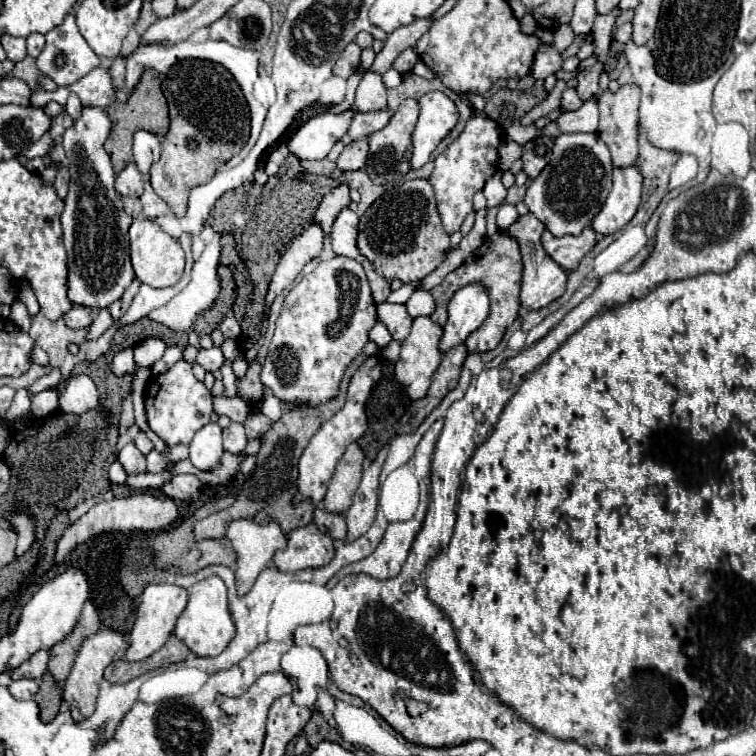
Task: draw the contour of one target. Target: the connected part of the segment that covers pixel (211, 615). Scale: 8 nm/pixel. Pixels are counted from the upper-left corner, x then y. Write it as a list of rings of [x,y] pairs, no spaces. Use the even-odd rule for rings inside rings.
[[[207,577],[193,587],[189,587],[189,601],[181,617],[177,619],[175,631],[173,631],[191,653],[197,657],[215,657],[219,655],[229,641],[235,637],[235,625],[231,619],[231,613],[227,609],[227,587],[219,577]]]

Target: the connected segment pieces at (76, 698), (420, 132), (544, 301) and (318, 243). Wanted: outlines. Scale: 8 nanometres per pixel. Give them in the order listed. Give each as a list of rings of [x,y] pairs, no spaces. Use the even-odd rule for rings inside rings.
[[[101,629],[97,631],[95,635],[87,637],[75,657],[75,663],[73,663],[73,669],[63,685],[63,701],[69,705],[71,709],[71,717],[79,723],[79,721],[85,721],[87,717],[93,715],[95,711],[95,699],[97,699],[97,691],[99,691],[99,683],[103,679],[103,671],[109,663],[117,661],[117,659],[123,659],[123,653],[127,651],[127,643],[123,639],[121,633],[117,631],[111,631],[111,629]]]
[[[441,91],[423,95],[419,99],[419,105],[421,105],[421,113],[413,131],[411,169],[419,169],[429,161],[431,151],[455,127],[459,117],[455,103],[449,97],[445,97]]]
[[[533,213],[521,215],[513,225],[509,225],[507,229],[501,229],[503,235],[509,235],[509,237],[517,239],[517,243],[519,243],[519,251],[523,257],[523,281],[521,281],[519,299],[521,299],[521,305],[531,311],[543,309],[551,301],[559,299],[565,293],[565,283],[567,283],[567,271],[563,271],[541,247],[541,233],[543,231],[545,231],[543,223]]]
[[[309,225],[303,229],[291,243],[291,247],[285,251],[273,273],[273,279],[269,283],[269,291],[265,297],[264,310],[267,319],[271,305],[275,297],[295,281],[295,277],[301,273],[303,265],[309,263],[313,257],[317,257],[323,249],[323,231],[319,225]]]

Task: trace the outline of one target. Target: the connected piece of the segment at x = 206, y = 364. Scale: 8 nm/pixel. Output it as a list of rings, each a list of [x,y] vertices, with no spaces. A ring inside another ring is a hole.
[[[219,347],[199,349],[197,351],[197,359],[195,359],[195,363],[201,365],[205,371],[217,371],[223,365],[223,361],[225,361],[225,357],[223,357]]]

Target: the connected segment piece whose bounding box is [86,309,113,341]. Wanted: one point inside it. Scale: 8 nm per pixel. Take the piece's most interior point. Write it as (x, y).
(102, 322)

